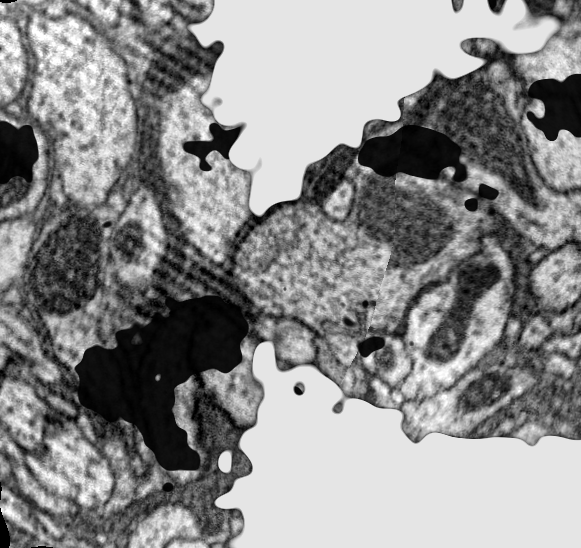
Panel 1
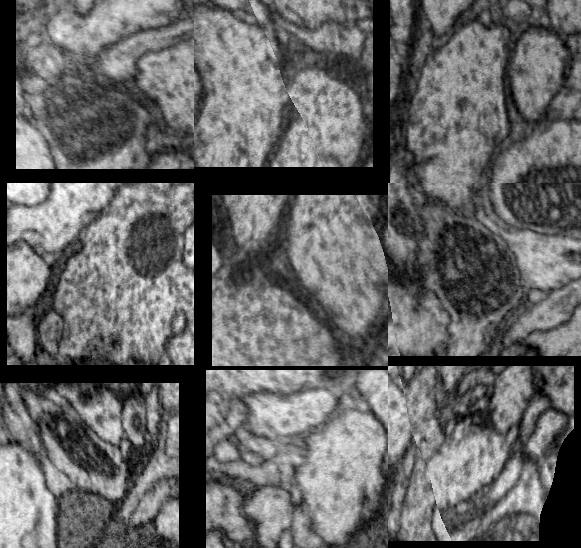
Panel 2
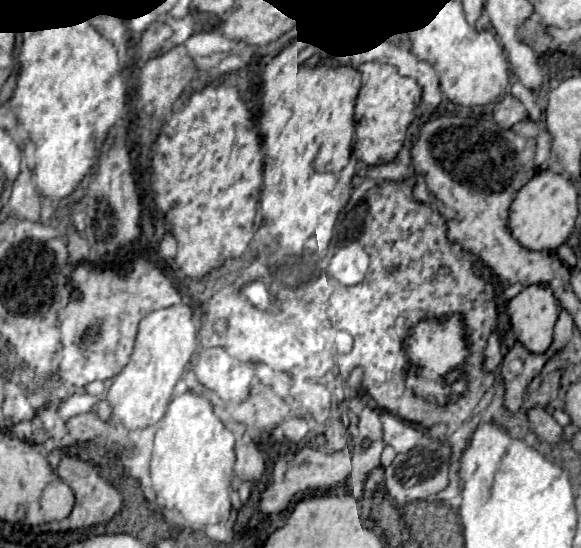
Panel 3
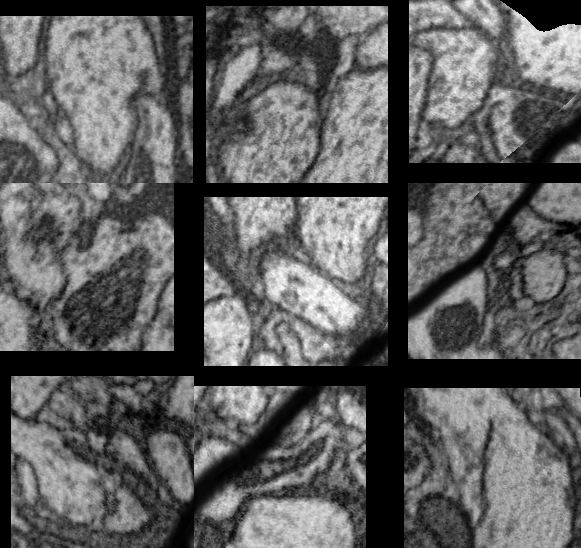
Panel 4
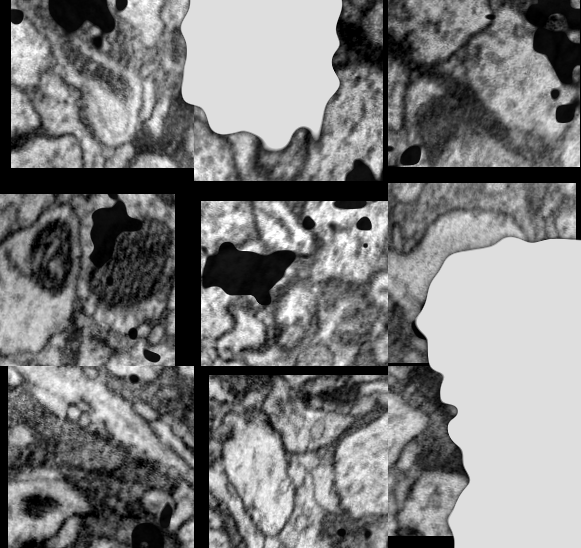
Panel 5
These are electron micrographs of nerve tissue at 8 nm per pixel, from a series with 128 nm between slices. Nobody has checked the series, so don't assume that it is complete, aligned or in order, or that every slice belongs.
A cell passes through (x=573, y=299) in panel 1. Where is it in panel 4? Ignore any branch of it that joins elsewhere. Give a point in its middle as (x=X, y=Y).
(x=543, y=277)

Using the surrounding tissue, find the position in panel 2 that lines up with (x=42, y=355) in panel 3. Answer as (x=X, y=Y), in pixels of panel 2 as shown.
(x=471, y=335)

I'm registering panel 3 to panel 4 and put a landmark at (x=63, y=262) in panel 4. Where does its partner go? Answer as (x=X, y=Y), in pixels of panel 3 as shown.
(x=44, y=293)

